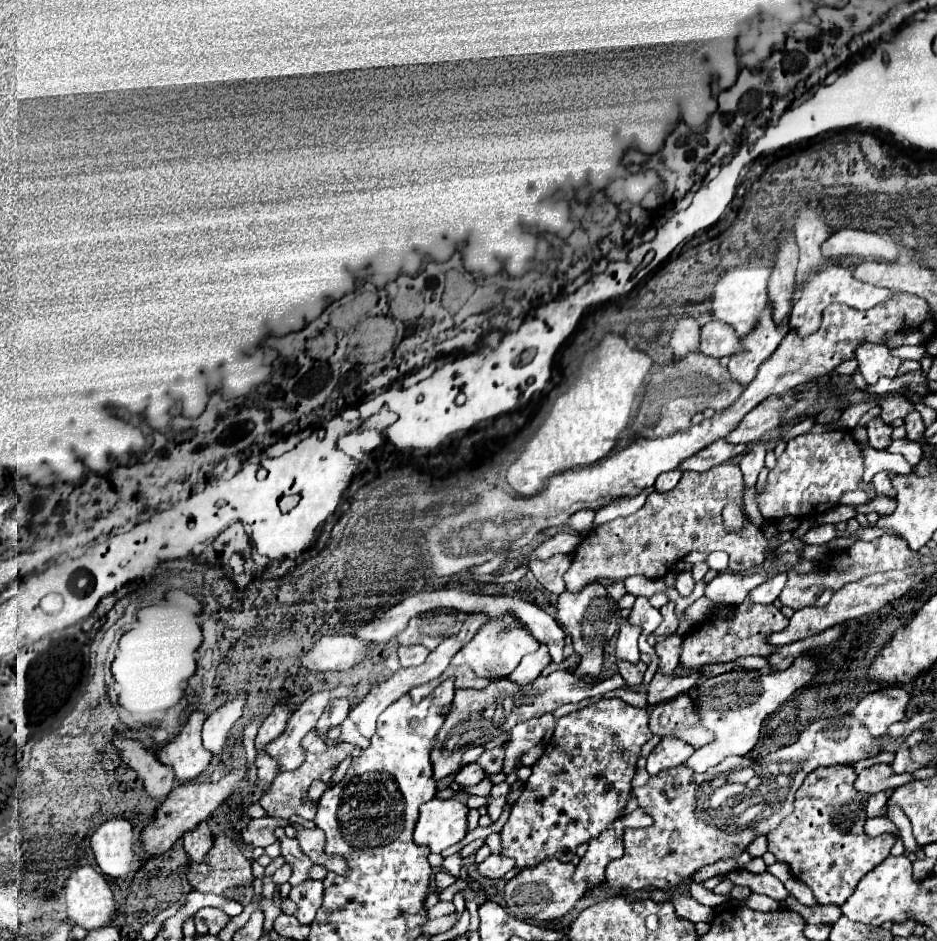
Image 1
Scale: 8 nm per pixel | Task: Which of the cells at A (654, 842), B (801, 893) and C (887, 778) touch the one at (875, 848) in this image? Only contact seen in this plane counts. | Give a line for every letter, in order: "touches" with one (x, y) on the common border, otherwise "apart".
A: touches (800, 786)
B: touches (806, 886)
C: touches (859, 790)

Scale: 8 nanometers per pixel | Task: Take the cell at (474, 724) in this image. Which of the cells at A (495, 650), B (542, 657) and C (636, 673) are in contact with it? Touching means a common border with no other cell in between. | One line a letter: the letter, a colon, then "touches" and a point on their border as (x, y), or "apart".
A: touches (498, 678)
B: touches (523, 683)
C: touches (623, 679)

